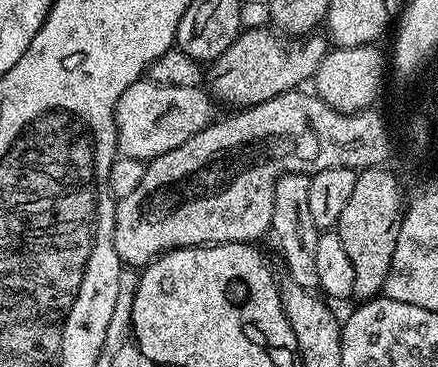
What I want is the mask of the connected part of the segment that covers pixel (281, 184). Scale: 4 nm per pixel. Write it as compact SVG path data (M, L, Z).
M285 173L274 185L274 206L270 233L282 252L282 261L286 264L286 273L293 284L314 291L318 289L316 277L316 243L319 230L312 223L312 214L308 207L309 176L304 173Z

